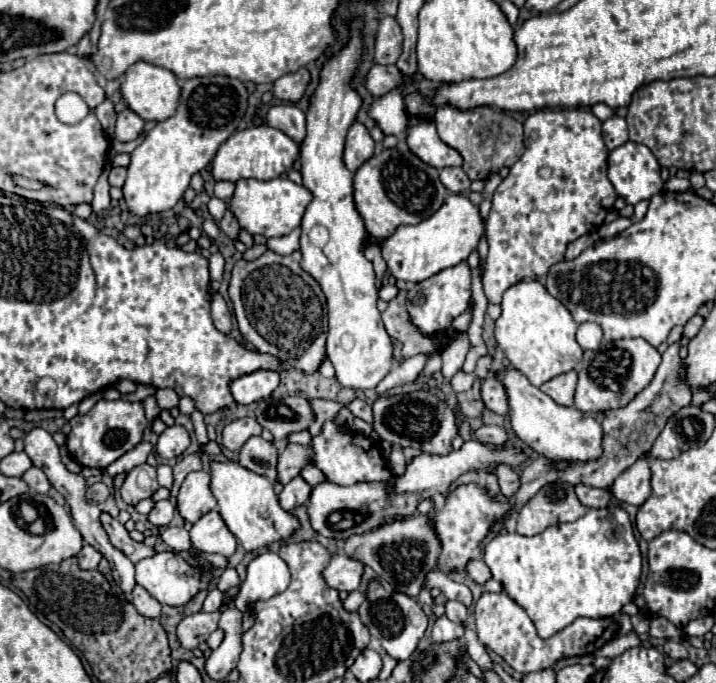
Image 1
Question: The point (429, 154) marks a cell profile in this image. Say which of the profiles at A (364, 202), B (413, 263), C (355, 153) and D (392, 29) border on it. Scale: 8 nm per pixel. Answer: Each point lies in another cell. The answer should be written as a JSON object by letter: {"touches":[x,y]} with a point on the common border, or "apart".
{"A":{"touches":[422,159]},"B":"apart","C":"apart","D":"apart"}

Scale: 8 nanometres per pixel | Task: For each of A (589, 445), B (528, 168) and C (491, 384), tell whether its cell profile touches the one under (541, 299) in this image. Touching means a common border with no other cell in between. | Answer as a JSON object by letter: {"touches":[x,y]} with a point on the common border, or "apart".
{"A":{"touches":[526,376]},"B":{"touches":[516,283]},"C":"apart"}

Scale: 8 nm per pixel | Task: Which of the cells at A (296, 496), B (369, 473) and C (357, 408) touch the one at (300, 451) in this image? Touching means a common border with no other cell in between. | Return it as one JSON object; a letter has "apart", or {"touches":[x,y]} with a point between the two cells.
{"A":{"touches":[291,479]},"B":{"touches":[312,451]},"C":"apart"}

